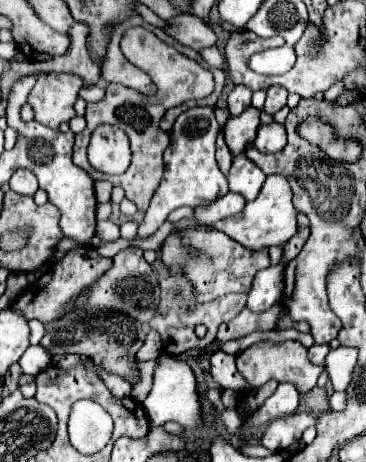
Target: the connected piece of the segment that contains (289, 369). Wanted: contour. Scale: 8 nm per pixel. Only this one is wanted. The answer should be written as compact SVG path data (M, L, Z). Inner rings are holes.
M262 340L250 348L246 348L244 352L238 354L236 358L236 366L242 372L242 376L254 386L260 388L264 386L268 380L276 380L276 382L292 382L294 386L298 386L300 394L310 392L316 386L318 376L324 372L324 366L314 366L308 360L308 350L302 346L302 342L298 340L286 340L282 344L274 344L270 340Z

